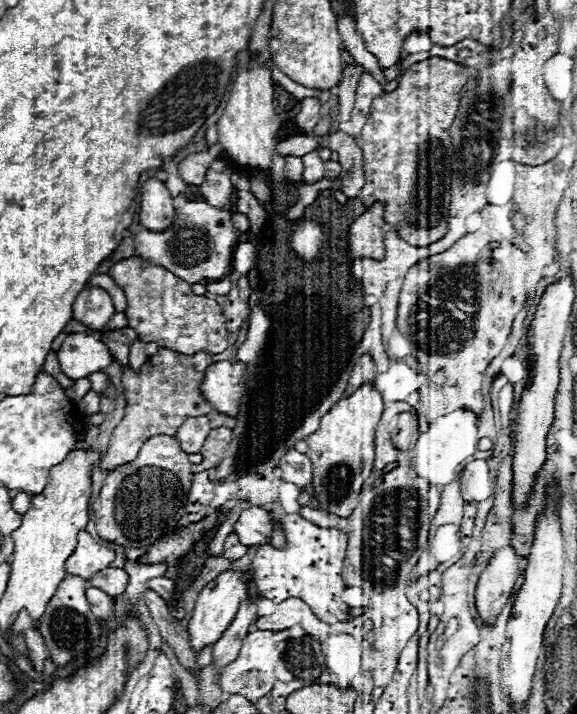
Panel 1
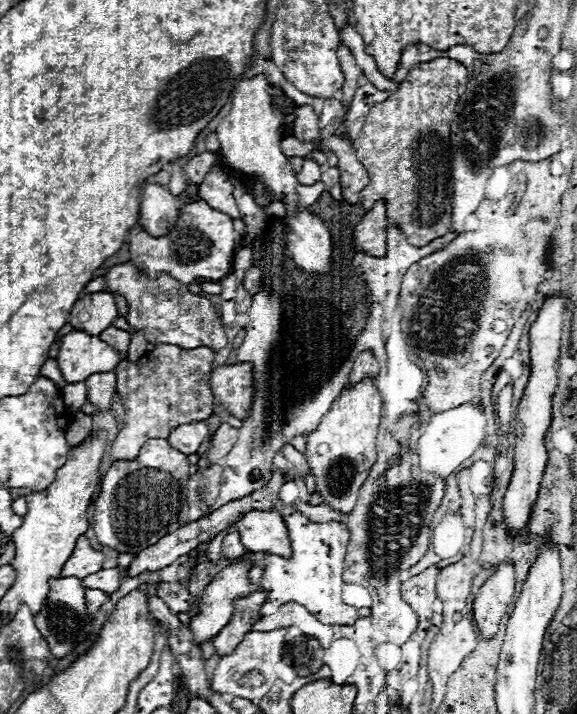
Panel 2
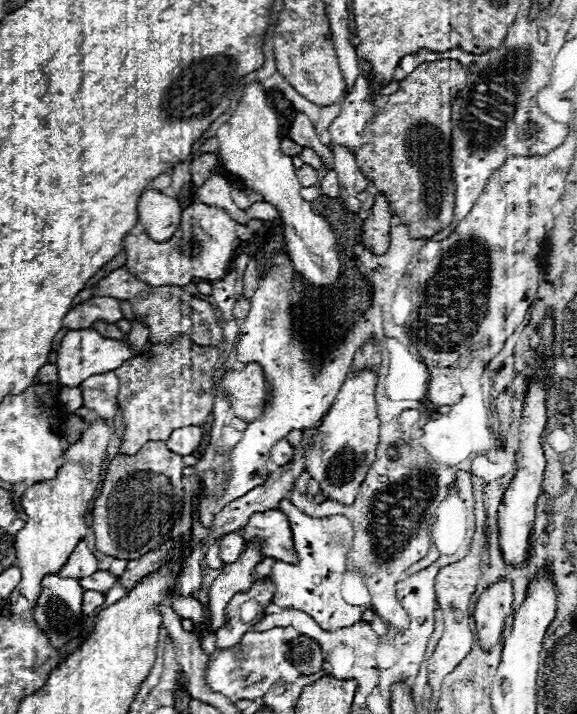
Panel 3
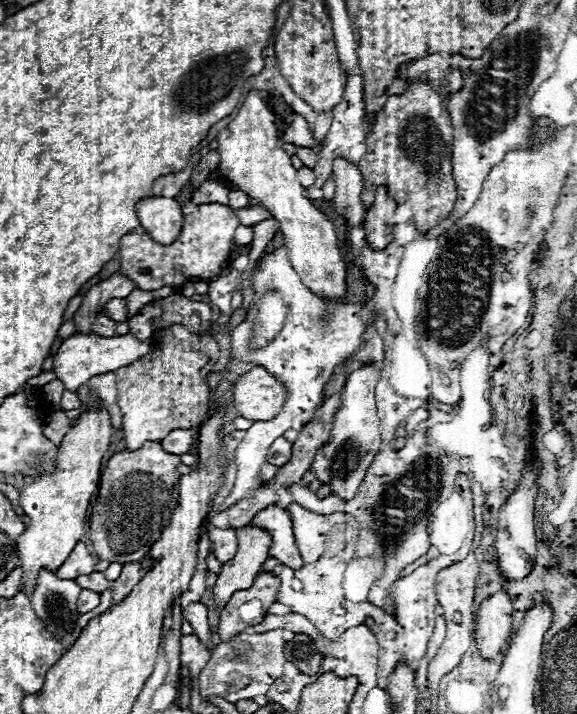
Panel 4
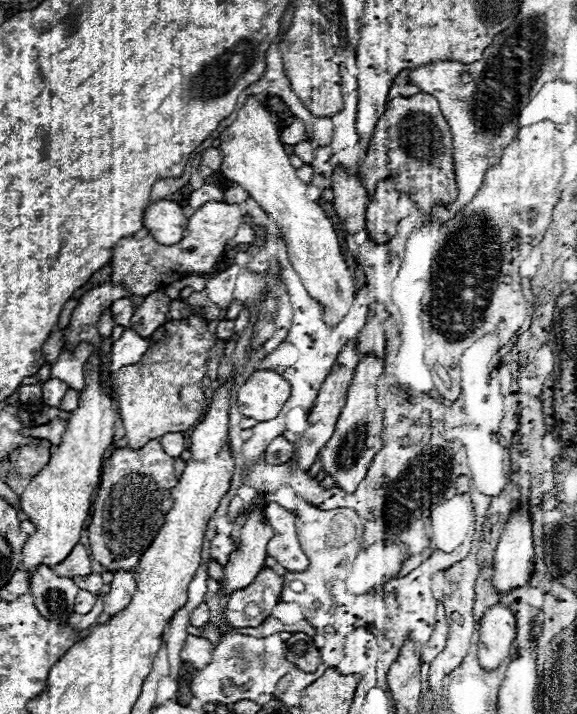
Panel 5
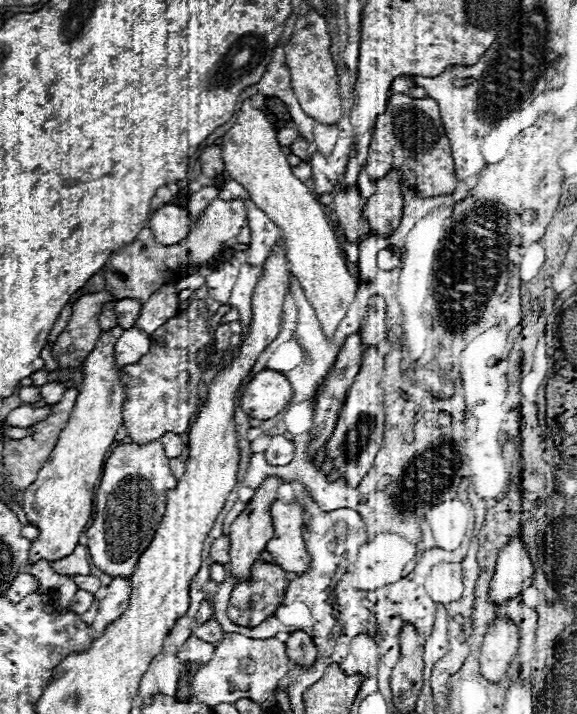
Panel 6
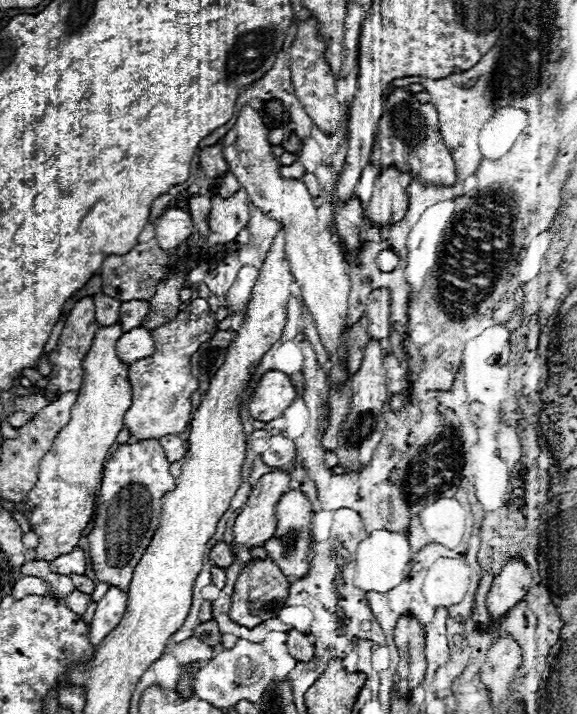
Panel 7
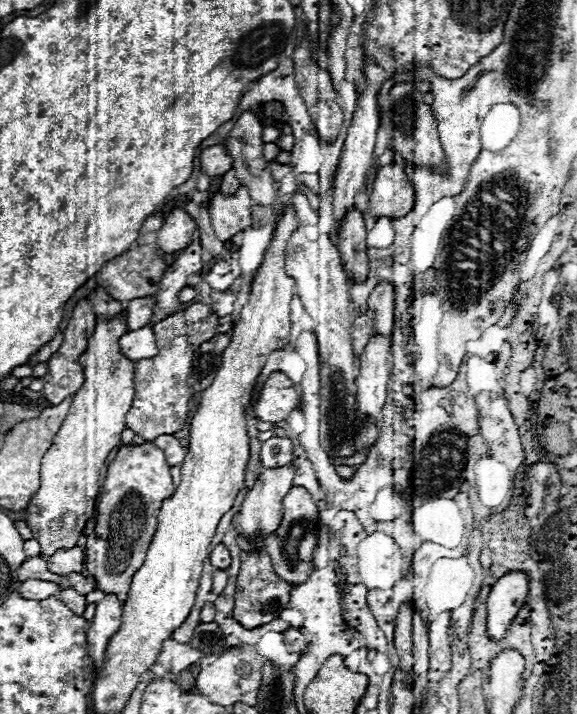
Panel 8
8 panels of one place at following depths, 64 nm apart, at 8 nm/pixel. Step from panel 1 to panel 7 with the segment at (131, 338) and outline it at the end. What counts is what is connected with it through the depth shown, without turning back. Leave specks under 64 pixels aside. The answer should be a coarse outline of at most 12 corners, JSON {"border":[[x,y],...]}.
{"border":[[100,292],[94,296],[100,326],[118,322],[118,300]]}

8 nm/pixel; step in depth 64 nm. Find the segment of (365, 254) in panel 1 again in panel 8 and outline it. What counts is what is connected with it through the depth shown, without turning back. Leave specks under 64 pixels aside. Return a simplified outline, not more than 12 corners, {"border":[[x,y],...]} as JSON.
{"border":[[404,168],[378,170],[368,214],[402,218],[412,210],[414,192]]}

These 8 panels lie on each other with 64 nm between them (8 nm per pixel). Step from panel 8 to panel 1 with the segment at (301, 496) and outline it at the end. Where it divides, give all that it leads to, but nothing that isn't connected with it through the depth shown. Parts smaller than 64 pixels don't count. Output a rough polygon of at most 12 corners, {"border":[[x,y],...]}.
{"border":[[260,506],[244,510],[234,532],[246,546],[284,546],[280,524]]}

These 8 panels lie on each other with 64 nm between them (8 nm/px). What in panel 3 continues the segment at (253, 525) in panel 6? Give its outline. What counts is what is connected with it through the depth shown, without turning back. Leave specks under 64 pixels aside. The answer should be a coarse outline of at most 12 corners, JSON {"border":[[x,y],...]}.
{"border":[[254,544],[224,564],[210,586],[206,632],[226,622],[232,596],[252,588],[252,570],[262,560]]}

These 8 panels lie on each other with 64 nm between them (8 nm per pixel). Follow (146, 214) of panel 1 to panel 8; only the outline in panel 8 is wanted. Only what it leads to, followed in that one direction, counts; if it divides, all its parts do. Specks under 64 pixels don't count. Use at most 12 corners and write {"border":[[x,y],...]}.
{"border":[[172,210],[158,230],[164,252],[180,252],[192,242],[196,222]]}

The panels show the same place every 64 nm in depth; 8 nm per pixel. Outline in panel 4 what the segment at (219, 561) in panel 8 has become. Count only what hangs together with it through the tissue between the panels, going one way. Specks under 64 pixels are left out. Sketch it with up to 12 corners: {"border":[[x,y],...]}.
{"border":[[206,526],[214,554],[228,562],[238,552],[238,536],[234,530],[218,530]]}

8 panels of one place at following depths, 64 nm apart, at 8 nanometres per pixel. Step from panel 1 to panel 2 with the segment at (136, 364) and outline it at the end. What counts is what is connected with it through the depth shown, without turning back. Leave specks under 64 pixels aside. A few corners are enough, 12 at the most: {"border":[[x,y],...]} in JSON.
{"border":[[134,332],[128,348],[128,360],[138,362],[146,354],[142,332]]}

